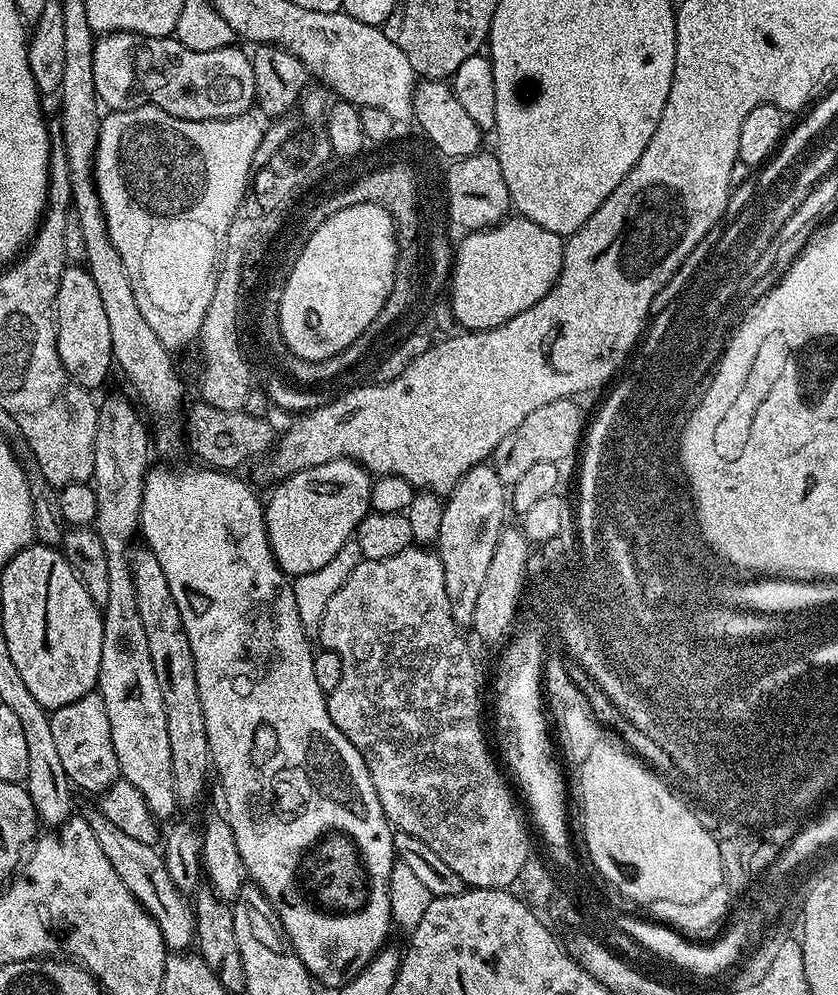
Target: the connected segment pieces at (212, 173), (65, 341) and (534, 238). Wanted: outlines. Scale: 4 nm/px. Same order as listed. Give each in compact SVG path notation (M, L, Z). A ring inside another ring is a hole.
M143 104L141 108L135 108L129 112L113 112L109 111L100 122L100 138L98 140L98 150L96 151L96 189L100 195L102 202L102 210L106 214L106 226L110 230L110 240L114 242L114 246L118 250L118 254L122 254L122 266L126 266L126 274L130 274L130 286L134 290L134 302L138 302L138 310L142 310L142 318L146 318L146 322L150 322L150 330L154 330L154 334L158 334L158 338L162 342L162 346L166 346L169 350L177 350L176 348L184 348L188 343L195 341L200 335L200 327L202 326L202 318L206 316L206 306L210 306L208 298L212 292L212 281L210 277L212 257L215 252L222 247L222 241L228 235L230 230L230 221L228 216L232 215L233 209L238 208L238 202L244 201L244 192L250 187L250 177L252 175L252 163L254 162L254 154L258 150L258 146L264 137L264 128L262 124L252 117L252 114L243 116L231 116L229 120L183 120L182 118L174 118L170 114L166 114L166 110L156 107L154 104Z
M65 267L62 278L58 282L58 294L56 295L56 345L58 346L58 358L62 358L62 366L66 374L70 374L72 381L78 386L89 390L97 390L104 384L108 371L113 371L112 343L110 342L110 322L106 319L106 310L102 307L102 297L98 295L98 285L88 273L87 267Z
M509 215L492 228L472 230L465 236L451 266L454 318L461 329L481 332L506 323L537 304L560 276L564 240L524 216Z

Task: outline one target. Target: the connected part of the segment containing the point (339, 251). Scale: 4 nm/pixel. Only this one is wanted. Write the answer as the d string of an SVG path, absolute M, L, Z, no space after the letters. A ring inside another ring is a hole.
M348 208L323 225L284 291L284 342L300 359L322 360L354 343L377 318L395 280L396 224L380 208Z

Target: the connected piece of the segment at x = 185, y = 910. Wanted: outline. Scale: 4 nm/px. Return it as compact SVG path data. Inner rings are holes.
M92 807L85 810L83 817L93 830L102 852L109 859L115 873L122 879L132 896L154 918L169 951L187 951L195 943L195 909L185 893L178 891L171 881L170 874L166 871L163 853L155 845L139 842L136 838L130 837L130 834L123 833L114 822L110 821L110 818L102 814L99 808Z

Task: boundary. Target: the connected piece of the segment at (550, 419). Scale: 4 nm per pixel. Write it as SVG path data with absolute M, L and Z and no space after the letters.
M569 398L538 406L534 414L529 414L522 421L522 426L518 426L518 430L506 434L506 438L498 442L494 453L494 467L503 484L516 484L518 478L522 478L522 474L526 474L526 470L530 470L530 466L538 462L564 462L567 456L577 455L578 445L586 428L586 418L584 420L576 403L575 399Z

